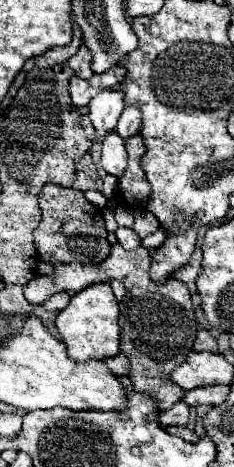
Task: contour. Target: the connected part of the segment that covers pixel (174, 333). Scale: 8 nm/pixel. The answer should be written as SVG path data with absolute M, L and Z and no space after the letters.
M113 244L109 258L101 264L59 264L55 268L55 274L51 276L37 274L35 280L27 284L25 298L31 304L41 304L59 290L79 292L87 288L87 284L95 282L109 282L109 280L123 282L127 294L119 302L121 308L119 326L121 326L121 352L131 360L129 378L135 384L137 392L153 396L159 402L159 408L167 410L185 396L183 388L171 384L171 372L193 350L193 342L197 336L197 320L191 294L181 280L169 276L163 284L157 284L149 278L153 254L155 248L139 246L137 250L125 250L119 244Z

